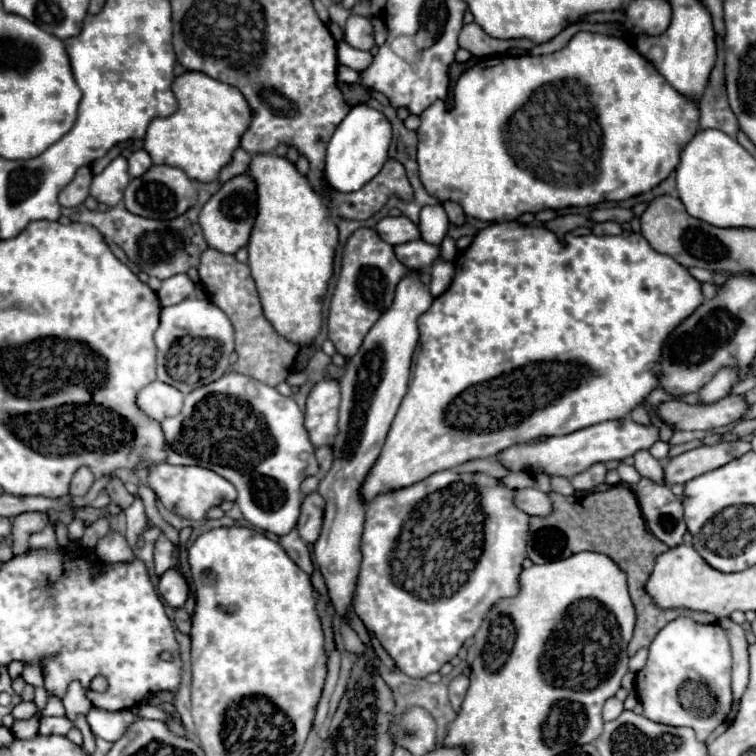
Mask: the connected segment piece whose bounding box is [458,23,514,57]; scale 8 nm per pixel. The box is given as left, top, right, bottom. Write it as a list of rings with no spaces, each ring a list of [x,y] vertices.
[[[470,23],[464,25],[464,29],[460,31],[460,39],[458,39],[460,47],[470,51],[476,57],[490,57],[490,55],[502,55],[506,53],[512,45],[512,41],[502,41],[502,39],[494,39],[488,33],[484,33],[484,29],[480,29],[480,25]]]

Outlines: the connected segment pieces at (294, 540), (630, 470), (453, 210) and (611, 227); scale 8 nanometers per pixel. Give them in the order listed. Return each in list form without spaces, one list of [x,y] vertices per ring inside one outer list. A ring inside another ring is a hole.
[[[292,529],[288,535],[278,539],[280,547],[288,553],[288,555],[296,555],[294,561],[300,565],[300,569],[304,571],[312,571],[312,557],[310,557],[310,549],[308,545],[302,541],[302,537],[298,535],[296,529]]]
[[[620,463],[620,467],[618,467],[618,473],[620,473],[620,479],[622,479],[622,483],[634,485],[636,481],[640,481],[640,473],[638,473],[638,471],[636,471],[632,465]]]
[[[446,201],[444,203],[444,209],[446,209],[446,213],[448,213],[448,219],[450,219],[450,223],[454,223],[456,227],[460,227],[460,225],[464,225],[464,211],[462,211],[462,207],[458,205],[458,203],[452,203],[452,201]]]
[[[608,221],[608,223],[596,223],[592,227],[592,233],[596,233],[596,235],[620,235],[622,227],[618,223],[612,223],[612,221]]]

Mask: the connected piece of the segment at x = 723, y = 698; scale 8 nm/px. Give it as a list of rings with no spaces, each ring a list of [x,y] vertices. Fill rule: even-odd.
[[[684,615],[670,621],[650,643],[644,669],[636,673],[636,687],[644,707],[644,717],[674,727],[692,727],[700,741],[724,723],[732,707],[730,691],[730,643],[716,625],[702,625]]]

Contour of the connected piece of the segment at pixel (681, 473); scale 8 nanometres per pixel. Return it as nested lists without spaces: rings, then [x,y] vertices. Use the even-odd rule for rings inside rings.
[[[728,441],[728,443],[716,443],[716,445],[700,445],[698,449],[686,451],[674,459],[666,459],[664,461],[664,475],[666,475],[666,483],[674,485],[674,483],[686,483],[706,471],[718,469],[738,457],[742,457],[744,453],[752,451],[750,441]]]

